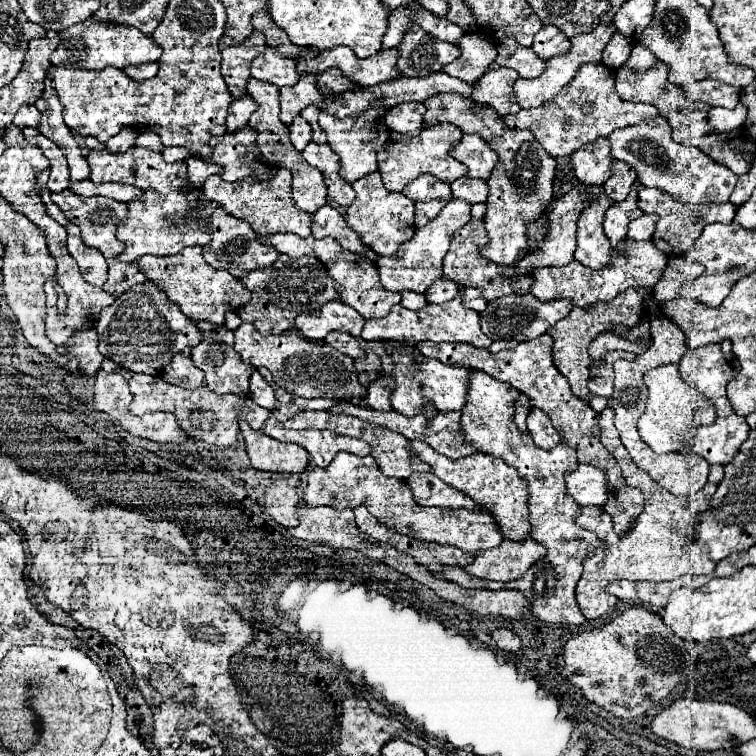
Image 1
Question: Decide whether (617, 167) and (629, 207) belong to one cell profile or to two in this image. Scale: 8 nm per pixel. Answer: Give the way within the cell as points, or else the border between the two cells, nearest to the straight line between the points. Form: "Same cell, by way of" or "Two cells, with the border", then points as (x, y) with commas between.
Two cells, with the border (612, 202), (616, 203), (624, 201), (628, 197), (629, 191), (632, 189), (632, 186), (638, 181)

